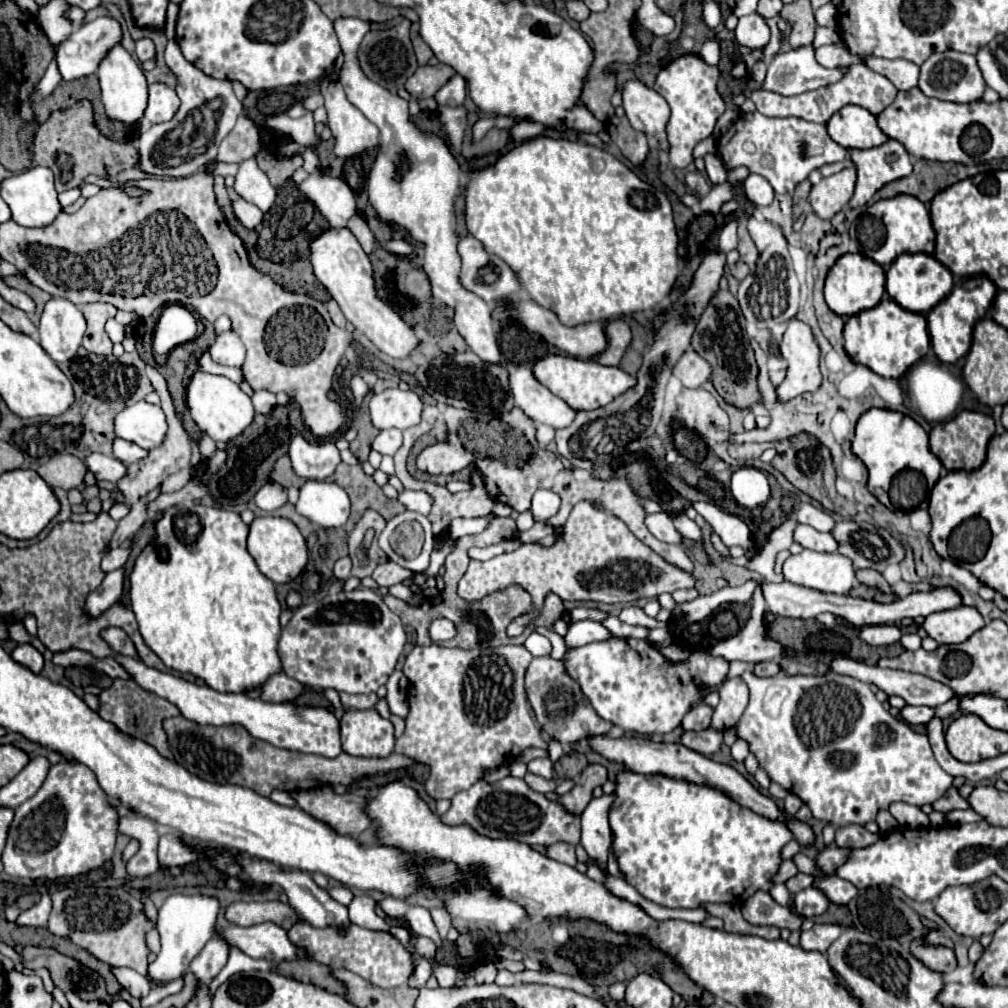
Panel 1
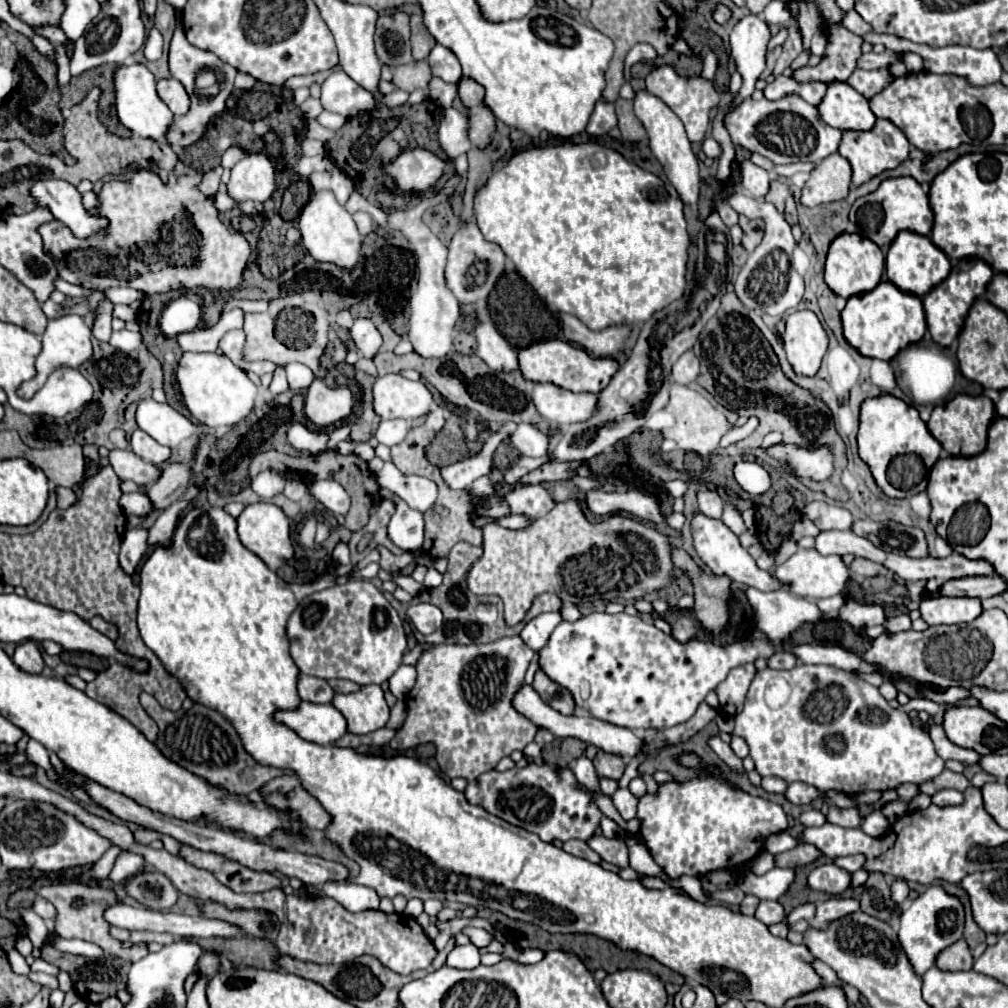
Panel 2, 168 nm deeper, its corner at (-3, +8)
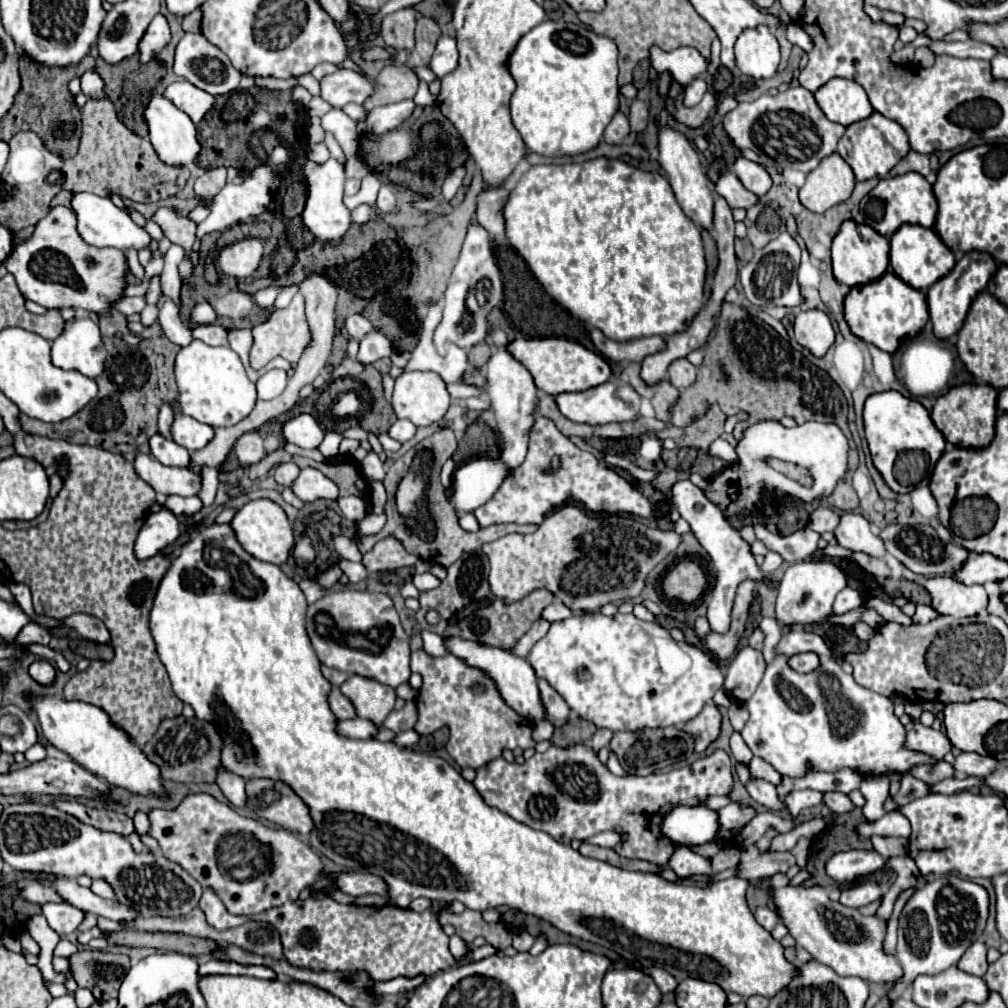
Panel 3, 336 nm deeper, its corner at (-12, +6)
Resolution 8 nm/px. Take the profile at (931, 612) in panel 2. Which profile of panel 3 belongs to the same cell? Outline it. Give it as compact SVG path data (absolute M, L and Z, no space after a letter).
M933 577L925 583L925 589L939 615L973 617L987 609L987 593L981 585L963 585L953 577Z

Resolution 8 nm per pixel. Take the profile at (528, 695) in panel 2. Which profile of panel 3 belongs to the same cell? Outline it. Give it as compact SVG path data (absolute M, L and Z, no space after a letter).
M449 637L445 639L447 643L447 649L449 653L453 653L455 657L461 657L465 659L469 665L473 667L479 667L481 671L485 671L495 683L497 683L497 689L501 693L501 697L505 699L505 703L515 709L521 717L527 717L531 723L535 721L543 721L547 719L547 713L543 709L543 701L539 697L539 687L537 687L537 675L535 671L531 669L529 661L527 659L521 659L521 657L515 657L499 647L489 647L489 645L479 645L475 641L465 641L465 639L459 639L459 637Z

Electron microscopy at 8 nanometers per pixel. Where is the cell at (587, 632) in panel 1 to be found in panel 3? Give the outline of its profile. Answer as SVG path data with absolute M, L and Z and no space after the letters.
M559 599L555 601L555 603L551 603L545 611L543 611L543 617L547 619L547 621L561 621L561 619L567 619L567 617L571 617L573 613L571 613L571 609L567 609L567 605L563 605Z

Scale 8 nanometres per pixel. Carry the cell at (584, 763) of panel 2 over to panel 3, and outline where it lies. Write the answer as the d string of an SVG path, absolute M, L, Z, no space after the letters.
M597 729L597 733L595 733L593 739L591 739L591 749L593 749L595 753L599 753L601 747L607 747L611 735L613 735L613 733L611 733L609 729Z

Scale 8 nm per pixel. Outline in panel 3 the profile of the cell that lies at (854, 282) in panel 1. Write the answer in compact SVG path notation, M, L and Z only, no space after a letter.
M845 221L837 237L833 239L831 255L833 255L833 275L839 283L849 287L867 285L871 281L877 281L881 275L885 275L889 267L889 241L881 237L877 231L873 231L869 225Z

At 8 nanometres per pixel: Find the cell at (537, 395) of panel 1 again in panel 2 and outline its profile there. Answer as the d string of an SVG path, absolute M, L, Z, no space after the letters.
M552 383L534 385L534 405L538 413L558 425L572 425L590 419L598 407L596 393L572 393Z

